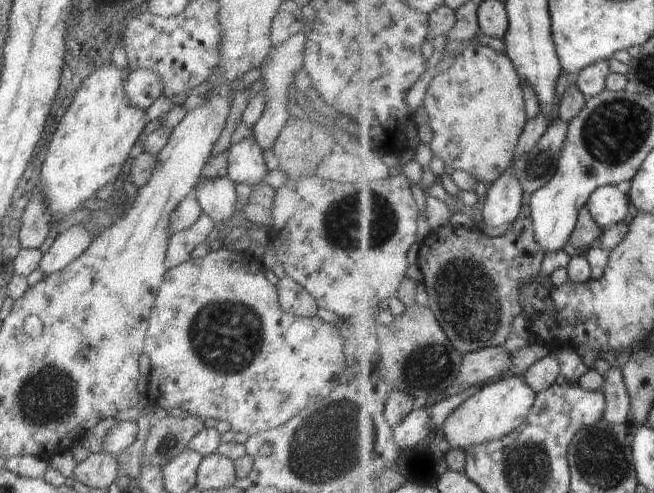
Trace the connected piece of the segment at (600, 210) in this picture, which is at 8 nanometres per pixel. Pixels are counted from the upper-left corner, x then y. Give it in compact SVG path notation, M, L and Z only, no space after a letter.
M617 185L603 186L596 190L589 205L598 224L607 230L614 225L630 220L634 209L628 194L624 194Z

